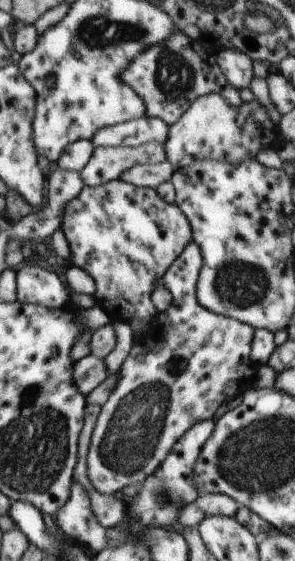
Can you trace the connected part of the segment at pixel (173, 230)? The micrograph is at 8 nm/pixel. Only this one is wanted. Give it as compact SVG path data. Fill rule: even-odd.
M120 179L111 180L97 187L83 186L82 190L70 199L62 209L62 220L59 231L66 239L70 258L70 263L88 272L96 281L96 295L94 301L108 316L113 319L126 309L126 313L132 313L128 309L134 309L134 322L151 321L159 315L150 303L150 285L130 285L130 265L138 259L148 267L148 275L162 277L172 261L183 251L183 248L192 241L191 232L184 218L175 203L168 204L157 195L151 188L142 188L128 184Z

